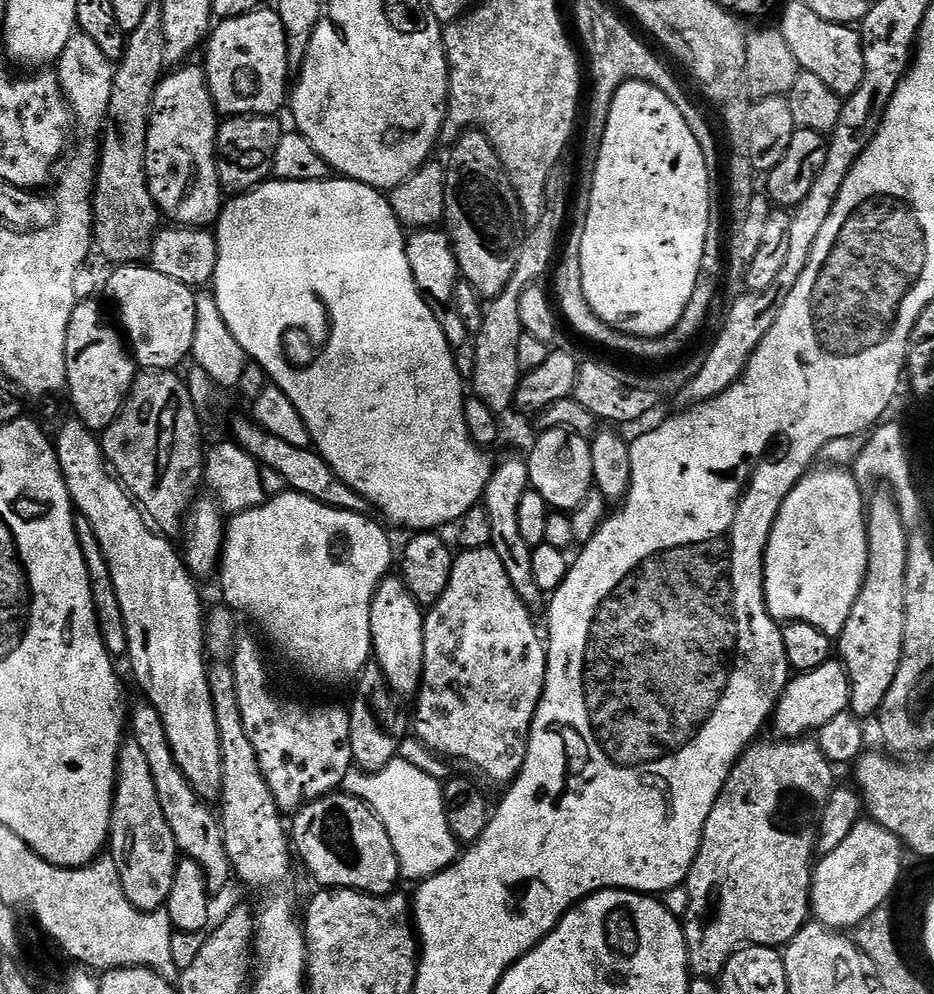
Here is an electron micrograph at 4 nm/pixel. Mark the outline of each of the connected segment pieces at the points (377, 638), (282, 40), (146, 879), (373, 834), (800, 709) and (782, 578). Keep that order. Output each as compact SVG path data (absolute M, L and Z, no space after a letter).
M389 574L372 599L370 606L370 634L372 635L372 655L374 662L382 670L390 690L397 697L415 697L420 690L426 646L424 645L425 609L408 593L399 575Z
M261 6L245 16L219 21L207 37L208 53L202 59L202 67L208 79L212 101L221 117L272 118L283 104L285 107L290 92L288 39L284 34L280 13L268 8Z
M131 738L125 739L116 763L110 855L118 866L118 878L130 906L140 912L157 912L167 905L170 886L174 884L178 849L174 834L170 834L170 826L166 826L166 814L162 814L162 806L158 803L158 790L154 790L150 762L146 762L142 746Z
M343 790L332 792L329 796L318 798L304 804L290 820L290 840L295 855L308 867L312 876L332 876L331 883L337 888L353 888L356 892L367 892L370 896L387 896L397 891L396 880L401 879L398 854L386 834L386 826L368 809L358 797L350 796Z
M829 658L822 666L809 672L799 673L795 678L789 679L774 708L777 732L775 735L780 738L807 737L811 728L812 731L818 730L826 726L830 718L845 715L849 711L849 696L848 674L844 671L844 666L839 659Z
M840 466L816 471L809 471L790 490L768 534L764 605L777 622L809 624L838 638L868 569L866 496L851 471Z

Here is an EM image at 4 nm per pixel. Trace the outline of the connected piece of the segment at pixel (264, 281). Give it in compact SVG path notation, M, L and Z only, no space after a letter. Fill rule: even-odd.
M272 178L250 192L233 195L229 200L232 201L229 204L227 201L221 207L220 217L214 225L218 246L214 295L230 334L237 340L247 359L257 364L267 374L269 381L280 388L282 394L286 394L286 398L297 408L315 451L332 467L332 472L338 474L338 478L342 478L346 486L350 486L361 498L367 500L373 509L377 508L389 525L392 523L400 528L409 528L409 533L412 534L440 530L443 524L455 525L471 508L477 507L483 501L484 491L492 477L494 460L488 457L489 453L485 449L472 441L466 430L465 381L458 374L458 366L454 366L454 354L446 342L446 334L442 334L442 326L438 326L438 318L430 314L430 306L426 306L414 282L414 274L410 274L410 262L404 249L406 232L398 222L394 210L388 205L387 195L357 180L329 178L318 182L286 182ZM320 300L328 311L329 322L332 323L328 341L317 354L316 360L310 361L305 368L295 368L288 360L299 358L300 344L292 340L292 332L299 328L319 326Z

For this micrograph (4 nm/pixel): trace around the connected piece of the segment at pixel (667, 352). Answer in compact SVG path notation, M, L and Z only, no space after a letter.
M578 266L572 268L555 269L556 281L553 282L551 291L554 293L555 303L558 305L559 315L581 336L584 340L589 340L592 344L597 344L600 348L609 348L612 352L617 352L620 356L633 356L636 360L668 360L671 356L676 356L700 331L704 328L704 323L708 320L708 311L712 308L712 299L717 298L718 288L707 282L701 282L694 286L694 294L690 302L686 302L686 310L682 310L682 318L674 330L670 330L664 336L656 336L652 340L641 340L635 336L624 336L618 330L606 326L604 322L592 310L586 310L586 294L582 290L582 270Z

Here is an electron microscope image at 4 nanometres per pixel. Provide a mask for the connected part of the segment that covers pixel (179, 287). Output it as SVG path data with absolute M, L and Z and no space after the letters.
M143 263L116 266L111 271L108 296L116 303L116 312L120 315L119 327L126 337L133 361L141 369L153 372L179 369L179 364L192 355L197 293Z

